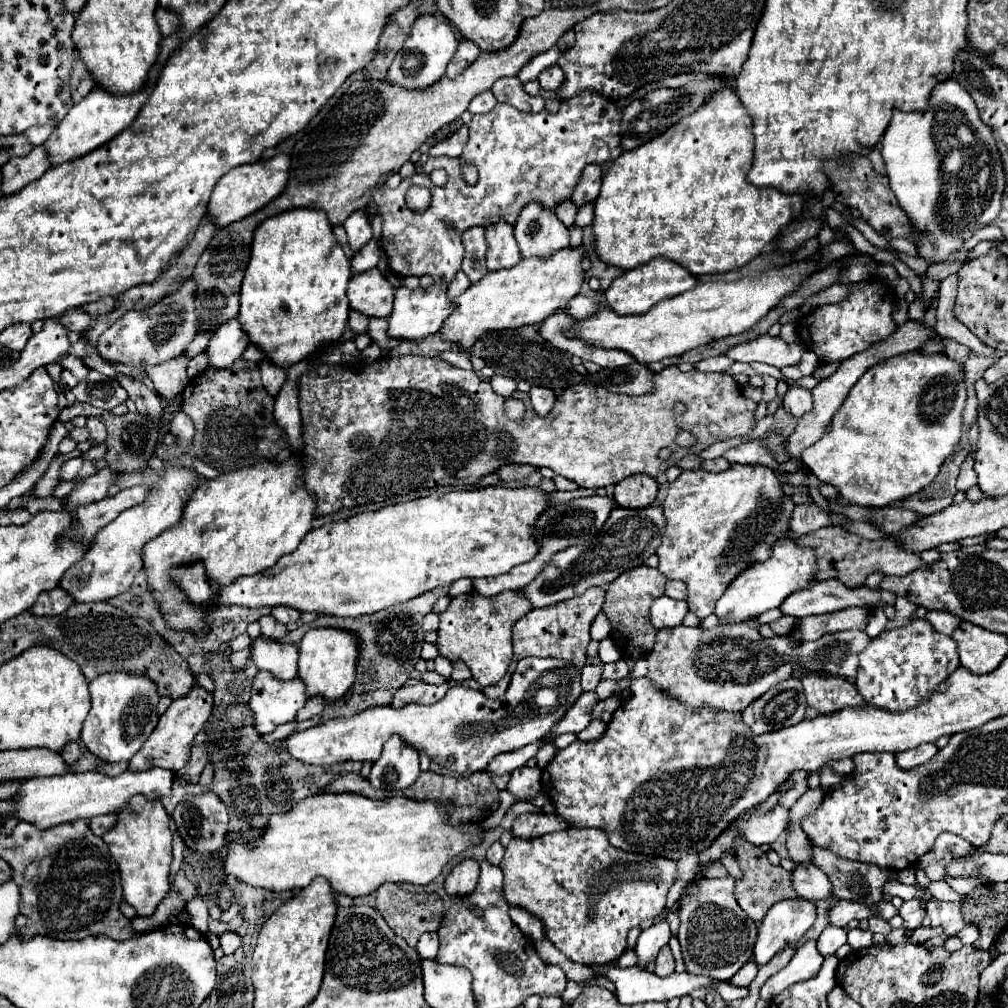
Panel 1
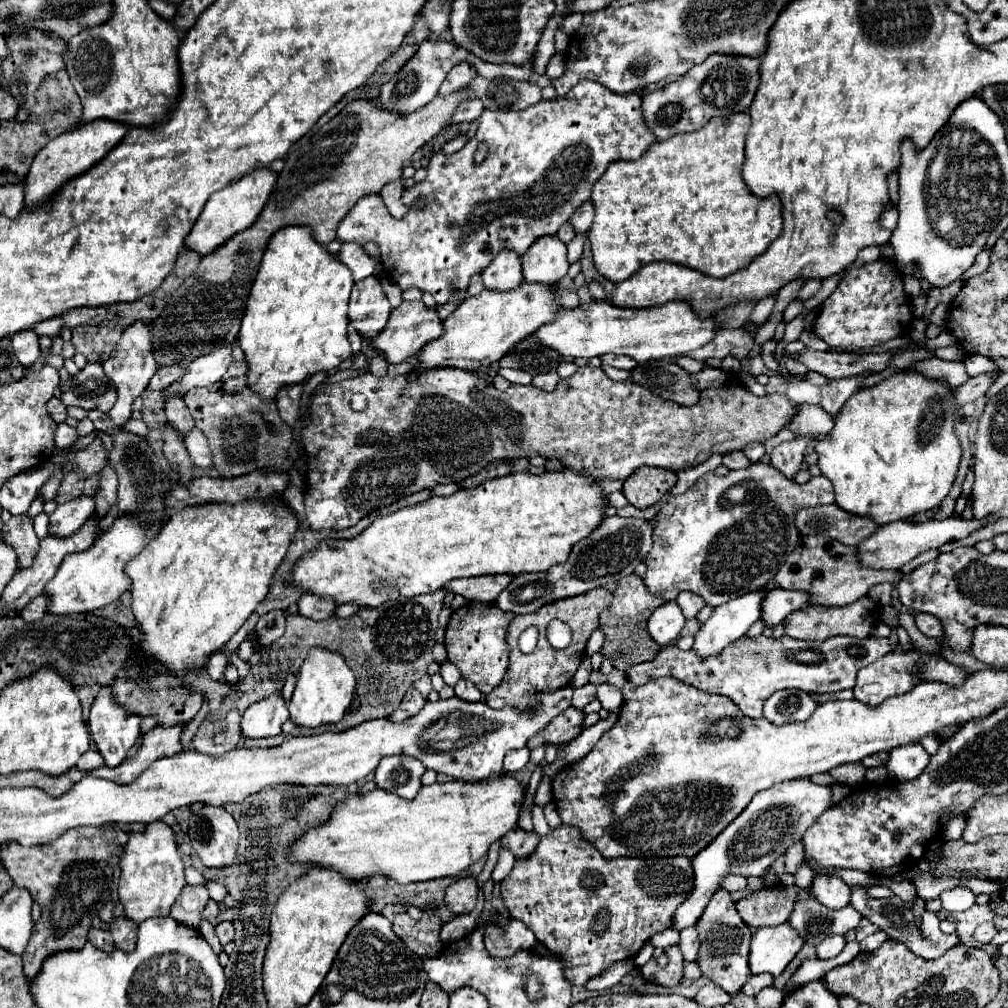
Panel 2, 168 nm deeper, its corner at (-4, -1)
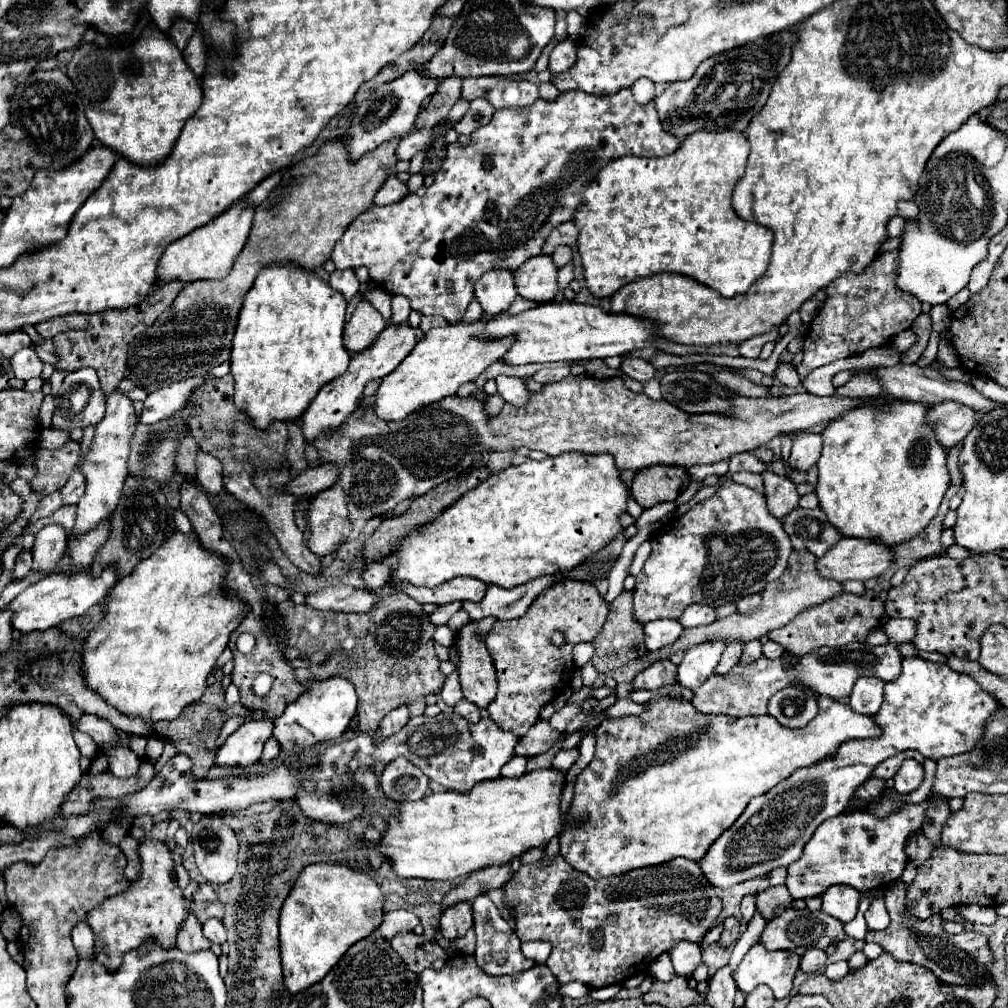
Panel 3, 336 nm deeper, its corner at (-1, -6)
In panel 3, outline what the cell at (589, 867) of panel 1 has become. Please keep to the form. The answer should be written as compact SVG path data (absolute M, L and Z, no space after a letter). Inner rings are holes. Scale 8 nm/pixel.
M558 856L550 864L536 862L520 866L514 878L504 886L504 902L514 914L516 936L522 942L544 940L552 944L552 954L546 960L546 966L560 984L580 980L592 988L620 984L636 974L642 974L660 954L668 952L682 940L700 942L722 912L720 890L708 882L700 864L688 858L674 858L672 862L660 866L632 870L626 876L592 880Z

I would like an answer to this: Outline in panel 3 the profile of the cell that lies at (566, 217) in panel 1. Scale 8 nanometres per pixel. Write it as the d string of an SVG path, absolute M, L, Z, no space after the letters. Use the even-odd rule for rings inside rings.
M558 246L556 252L552 254L552 260L554 260L554 264L558 268L562 268L562 266L566 266L572 260L572 250L568 246Z

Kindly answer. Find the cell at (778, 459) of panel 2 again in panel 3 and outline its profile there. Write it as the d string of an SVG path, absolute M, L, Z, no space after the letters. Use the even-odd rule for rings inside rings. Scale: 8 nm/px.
M764 472L764 496L768 502L768 510L772 516L782 520L794 508L798 508L798 492L796 484L784 476L776 476L774 472Z

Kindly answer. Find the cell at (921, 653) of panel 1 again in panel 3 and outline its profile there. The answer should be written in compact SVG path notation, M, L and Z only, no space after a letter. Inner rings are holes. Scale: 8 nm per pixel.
M860 678L850 694L850 708L858 714L872 716L884 702L884 682L880 678Z

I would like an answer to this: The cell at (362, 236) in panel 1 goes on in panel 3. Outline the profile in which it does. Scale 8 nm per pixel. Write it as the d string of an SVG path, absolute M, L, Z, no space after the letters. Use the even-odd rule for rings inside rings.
M336 270L332 276L330 276L330 282L328 282L334 290L338 290L340 294L344 294L344 298L346 300L350 300L356 292L358 292L358 288L360 288L360 282L358 282L358 278L356 278L356 274L352 272L352 270L344 270L344 272L340 272L340 270Z

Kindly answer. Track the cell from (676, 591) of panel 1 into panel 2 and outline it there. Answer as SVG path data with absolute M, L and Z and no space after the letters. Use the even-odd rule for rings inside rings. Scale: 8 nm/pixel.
M683 591L683 593L677 597L677 605L681 607L681 611L683 611L683 615L685 615L687 619L693 619L693 617L697 615L697 611L705 605L705 601L703 601L699 595L691 593L691 591Z

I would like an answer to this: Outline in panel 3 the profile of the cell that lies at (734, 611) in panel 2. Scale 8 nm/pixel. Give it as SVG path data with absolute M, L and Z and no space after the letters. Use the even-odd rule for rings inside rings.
M712 642L712 644L698 644L684 654L682 664L676 672L676 684L688 690L696 690L716 668L726 644Z

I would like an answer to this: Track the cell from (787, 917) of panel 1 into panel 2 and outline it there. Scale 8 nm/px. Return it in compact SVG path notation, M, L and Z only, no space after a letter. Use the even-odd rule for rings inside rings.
M785 921L775 927L761 927L751 939L749 969L755 975L779 975L801 947L803 939L799 939L799 933L791 927L791 923Z

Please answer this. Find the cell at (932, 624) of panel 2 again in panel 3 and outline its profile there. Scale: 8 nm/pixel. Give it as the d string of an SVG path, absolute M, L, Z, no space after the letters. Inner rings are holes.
M894 618L888 620L882 630L886 632L888 640L892 644L902 644L902 642L910 642L916 634L916 622L914 620L904 620L904 618Z

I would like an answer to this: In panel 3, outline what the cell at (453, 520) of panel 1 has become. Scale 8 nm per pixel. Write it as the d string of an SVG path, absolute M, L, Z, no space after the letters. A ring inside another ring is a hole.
M564 452L542 462L526 460L520 466L510 466L480 482L474 490L466 492L446 512L442 512L434 522L418 528L412 536L404 538L400 548L392 552L400 558L400 564L392 568L392 578L406 580L414 586L432 588L456 576L470 576L484 580L486 584L514 588L538 576L570 572L582 562L594 558L598 550L608 546L624 530L624 526L620 524L620 516L626 512L626 502L630 494L640 506L650 508L660 502L676 500L676 496L684 490L684 484L690 484L686 468L652 466L636 474L628 492L628 486L620 480L620 470L616 468L616 460L610 452Z

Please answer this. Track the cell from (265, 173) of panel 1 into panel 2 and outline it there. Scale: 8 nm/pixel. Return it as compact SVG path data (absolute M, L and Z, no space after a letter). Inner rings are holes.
M259 167L251 173L247 173L243 179L231 183L227 189L211 195L211 199L207 201L207 207L203 209L203 215L199 215L191 235L187 237L185 247L195 249L201 255L207 255L207 253L215 251L219 245L223 245L231 235L247 229L257 219L261 209L265 207L271 191L275 187L275 179L277 179L275 171L271 171L269 167Z

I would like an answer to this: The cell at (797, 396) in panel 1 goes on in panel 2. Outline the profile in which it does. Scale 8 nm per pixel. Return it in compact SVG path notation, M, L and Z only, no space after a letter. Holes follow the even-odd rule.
M801 403L795 419L787 425L795 435L827 435L833 429L833 417L819 405Z

